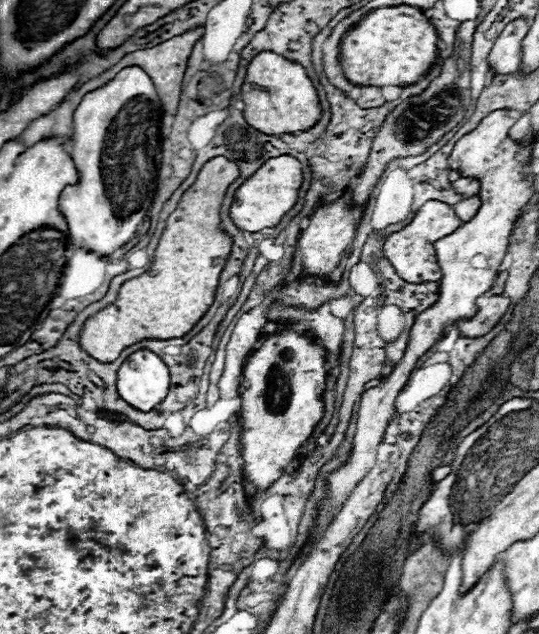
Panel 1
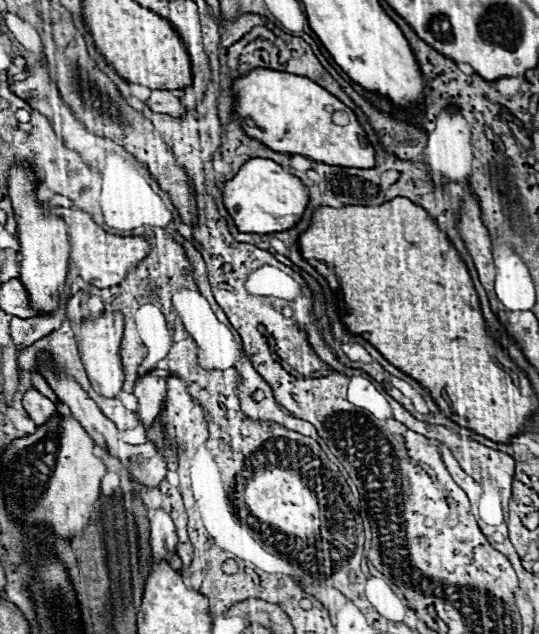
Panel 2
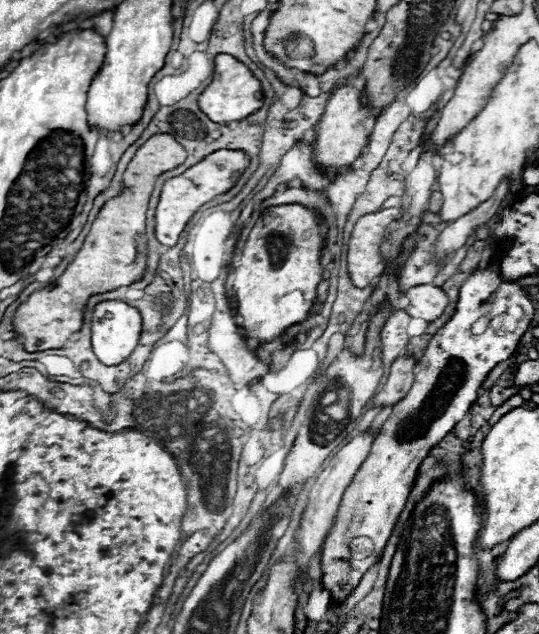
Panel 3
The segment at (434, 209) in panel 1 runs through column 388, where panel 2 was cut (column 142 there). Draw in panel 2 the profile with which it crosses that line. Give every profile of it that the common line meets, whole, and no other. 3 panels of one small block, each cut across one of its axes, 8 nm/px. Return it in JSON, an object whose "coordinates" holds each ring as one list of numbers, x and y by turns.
{"coordinates":[[56,206,52,210,52,214,58,214,58,216,62,216,66,220,68,236,70,236,70,244,72,244,70,260,80,268,80,276,86,282,90,282,92,286,110,288,110,286,116,286,116,284,124,282,128,272,134,266,138,266,150,254,150,244,146,242,144,236,116,236,116,234,108,234,84,210]]}

